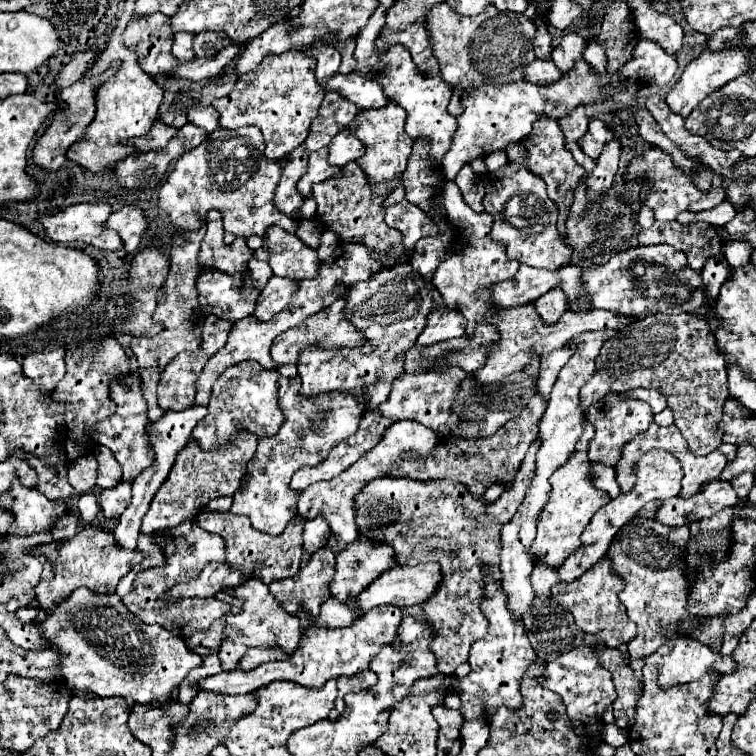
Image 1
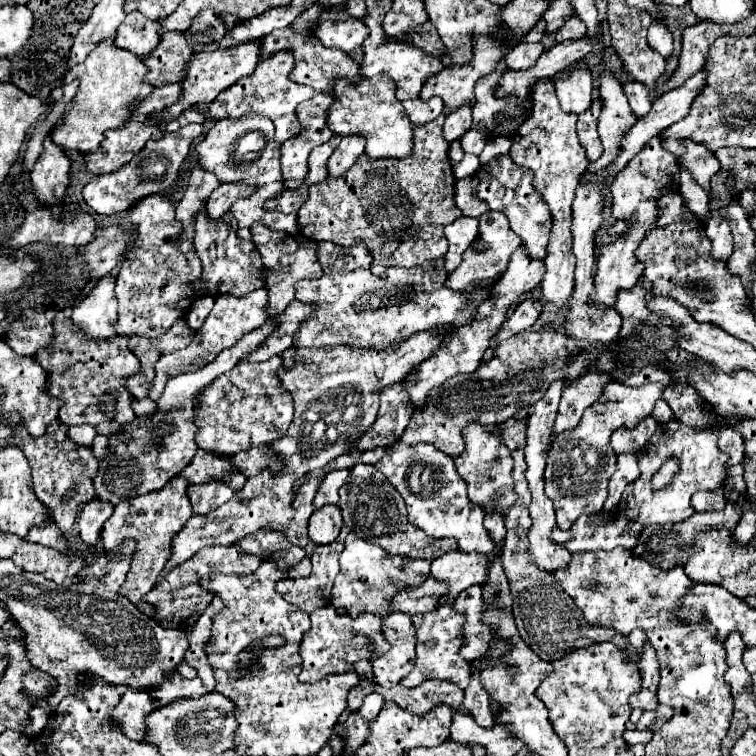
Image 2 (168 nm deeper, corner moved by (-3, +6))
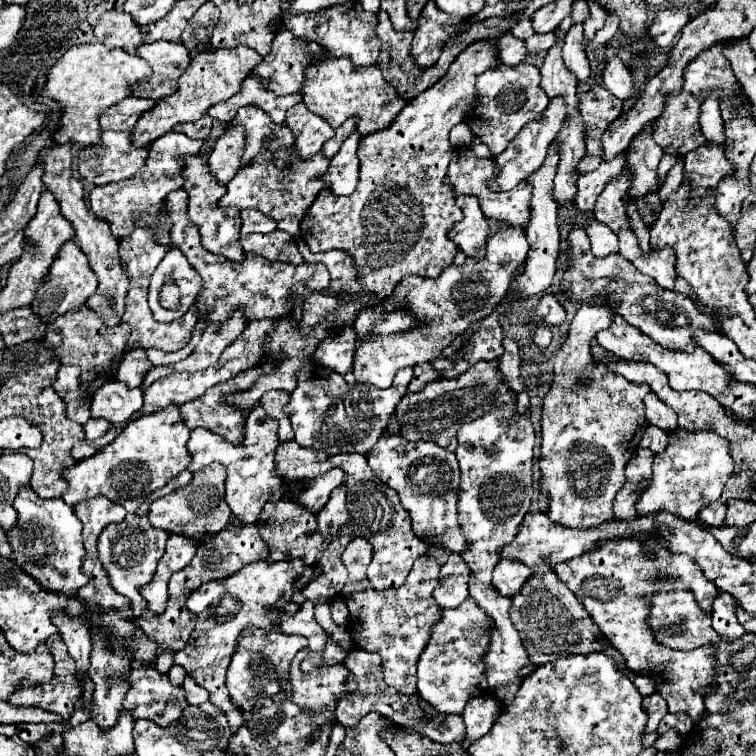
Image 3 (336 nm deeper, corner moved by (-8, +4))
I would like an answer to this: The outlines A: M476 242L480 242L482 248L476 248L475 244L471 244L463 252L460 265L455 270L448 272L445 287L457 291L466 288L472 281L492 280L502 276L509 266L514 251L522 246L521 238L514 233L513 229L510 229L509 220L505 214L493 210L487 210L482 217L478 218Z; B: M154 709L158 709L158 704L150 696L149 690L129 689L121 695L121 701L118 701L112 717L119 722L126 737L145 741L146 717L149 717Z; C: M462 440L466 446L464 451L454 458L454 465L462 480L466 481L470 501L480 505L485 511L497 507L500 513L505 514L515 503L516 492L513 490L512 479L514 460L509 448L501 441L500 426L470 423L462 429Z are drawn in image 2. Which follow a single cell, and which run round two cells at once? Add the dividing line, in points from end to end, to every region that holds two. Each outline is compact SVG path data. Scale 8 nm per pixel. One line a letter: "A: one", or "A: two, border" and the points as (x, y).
A: one
B: one
C: one

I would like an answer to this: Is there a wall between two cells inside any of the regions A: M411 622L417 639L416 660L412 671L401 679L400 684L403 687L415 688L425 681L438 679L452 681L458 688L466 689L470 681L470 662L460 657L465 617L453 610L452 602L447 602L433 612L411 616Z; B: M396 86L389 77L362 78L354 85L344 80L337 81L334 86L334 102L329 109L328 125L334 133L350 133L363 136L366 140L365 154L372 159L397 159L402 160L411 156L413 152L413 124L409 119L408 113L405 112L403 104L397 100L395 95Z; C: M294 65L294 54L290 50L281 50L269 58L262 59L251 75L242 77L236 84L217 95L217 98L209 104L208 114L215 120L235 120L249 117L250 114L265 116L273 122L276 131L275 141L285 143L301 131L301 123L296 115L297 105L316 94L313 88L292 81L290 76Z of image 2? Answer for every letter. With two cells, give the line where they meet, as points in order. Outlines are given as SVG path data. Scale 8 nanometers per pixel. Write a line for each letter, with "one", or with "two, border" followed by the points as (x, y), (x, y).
A: one
B: one
C: one

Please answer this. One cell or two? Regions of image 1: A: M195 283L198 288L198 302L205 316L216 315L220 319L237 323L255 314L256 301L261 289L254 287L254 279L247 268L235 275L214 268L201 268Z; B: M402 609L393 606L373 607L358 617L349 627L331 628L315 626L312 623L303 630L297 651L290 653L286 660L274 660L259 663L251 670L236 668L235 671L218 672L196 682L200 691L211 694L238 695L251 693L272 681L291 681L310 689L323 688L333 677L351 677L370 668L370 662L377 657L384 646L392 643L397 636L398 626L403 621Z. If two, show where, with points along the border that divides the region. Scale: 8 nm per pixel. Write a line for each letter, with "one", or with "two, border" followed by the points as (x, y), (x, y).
A: one
B: one

